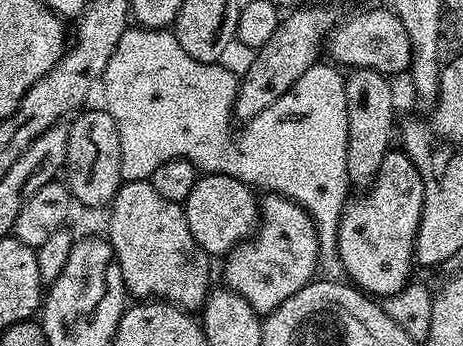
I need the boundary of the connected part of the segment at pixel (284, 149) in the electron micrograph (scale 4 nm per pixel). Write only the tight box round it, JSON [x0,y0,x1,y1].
[102,26,350,265]

